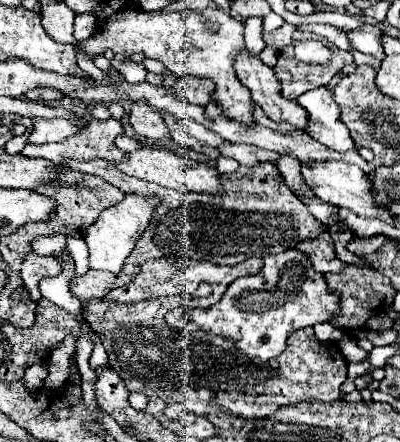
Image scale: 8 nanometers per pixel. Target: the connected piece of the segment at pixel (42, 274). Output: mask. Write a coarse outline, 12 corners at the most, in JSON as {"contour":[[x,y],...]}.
{"contour":[[27,252],[21,278],[35,302],[41,300],[39,282],[57,276],[61,264],[51,256]]}

